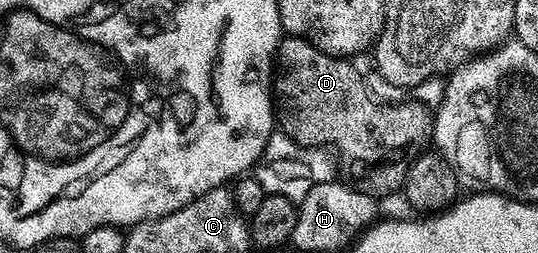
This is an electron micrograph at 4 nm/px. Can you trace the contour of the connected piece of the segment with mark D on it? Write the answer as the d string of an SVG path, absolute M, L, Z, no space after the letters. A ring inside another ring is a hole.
M287 35L279 43L276 63L272 69L272 103L276 124L284 135L305 148L323 146L338 148L336 156L341 167L343 164L347 174L350 175L349 183L358 191L367 192L369 196L383 198L382 196L396 191L397 188L399 191L405 185L406 171L423 151L422 143L428 140L428 133L432 128L432 116L417 102L373 104L361 74L350 64L353 63L349 59L329 56L307 40L302 40L299 36Z

